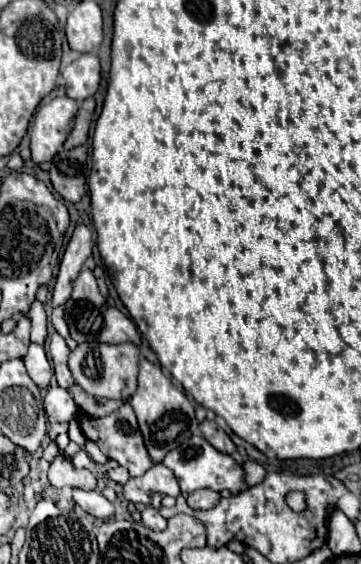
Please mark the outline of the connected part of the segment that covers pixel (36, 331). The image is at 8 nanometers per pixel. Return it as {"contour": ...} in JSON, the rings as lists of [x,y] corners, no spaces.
{"contour":[[[35,299],[29,307],[29,311],[25,313],[25,317],[31,319],[31,341],[43,345],[45,337],[47,337],[47,316],[43,303]]]}

